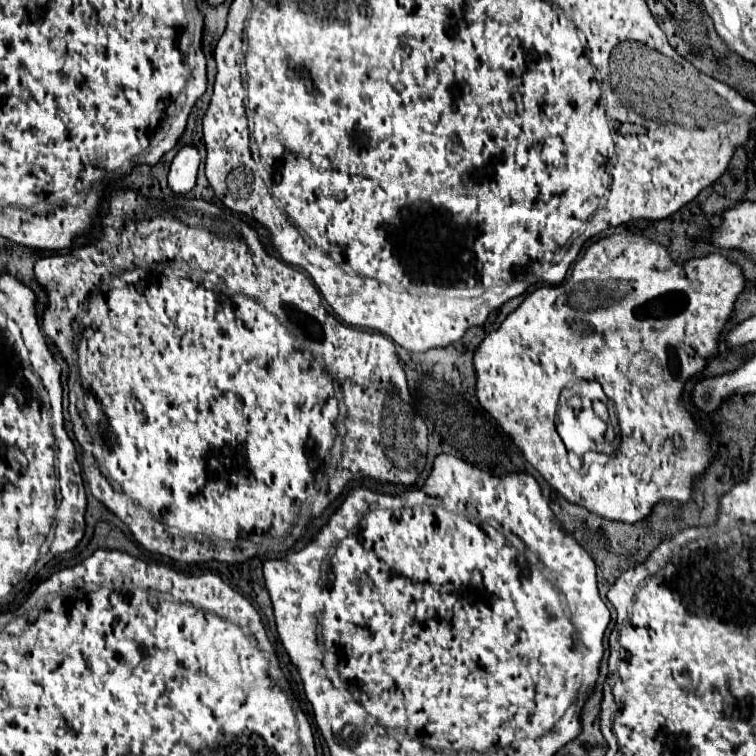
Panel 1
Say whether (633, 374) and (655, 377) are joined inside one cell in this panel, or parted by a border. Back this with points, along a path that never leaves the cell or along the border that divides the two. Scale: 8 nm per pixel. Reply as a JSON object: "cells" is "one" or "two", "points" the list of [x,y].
{"cells":"one","points":[[654,379]]}

